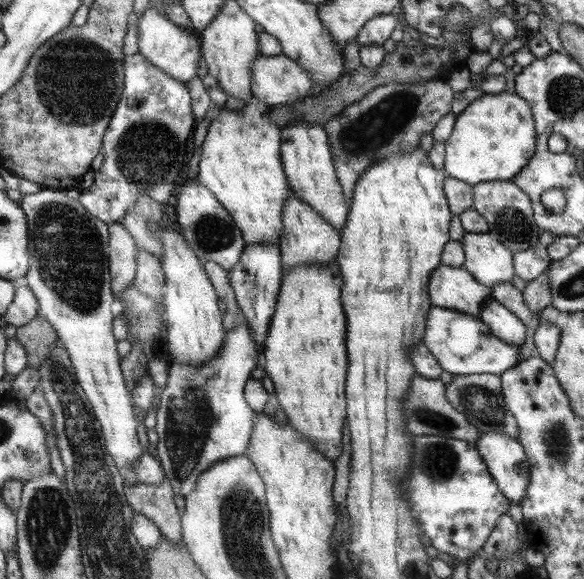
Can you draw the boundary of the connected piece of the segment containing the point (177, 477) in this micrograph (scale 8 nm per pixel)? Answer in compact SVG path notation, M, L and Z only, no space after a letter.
M241 311L233 328L225 332L221 349L210 360L196 368L187 362L167 363L167 381L160 394L154 426L159 437L155 450L164 478L184 500L205 469L248 450L254 413L245 400L244 386L257 363L258 352Z

